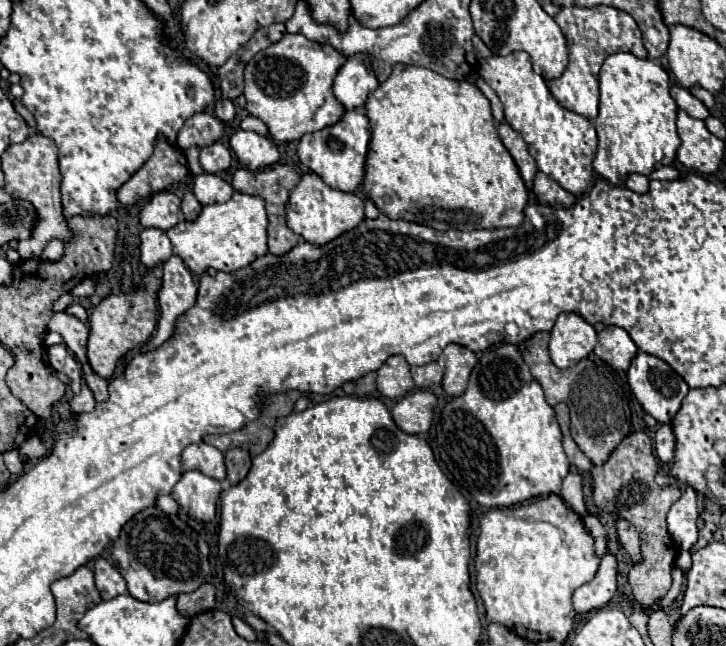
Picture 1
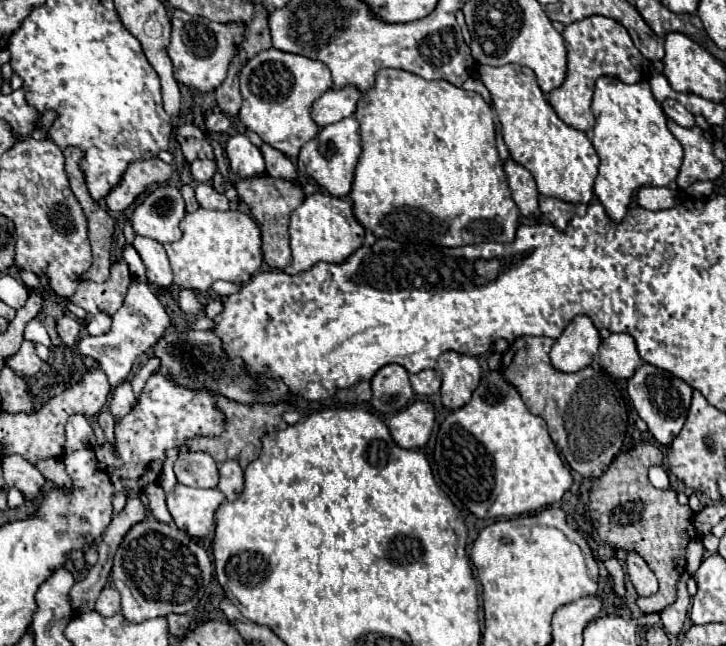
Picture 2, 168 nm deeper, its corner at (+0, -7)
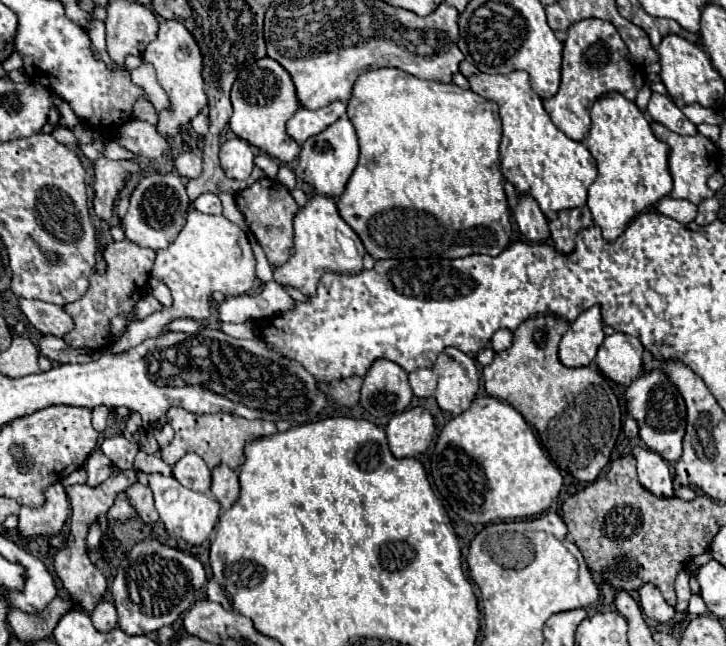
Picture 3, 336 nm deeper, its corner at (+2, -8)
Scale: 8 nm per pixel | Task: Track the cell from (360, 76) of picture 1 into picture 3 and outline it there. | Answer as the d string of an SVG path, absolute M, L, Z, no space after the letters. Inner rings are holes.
M333 102L325 108L319 108L317 112L309 112L305 108L299 108L287 122L285 130L291 140L297 144L303 144L307 138L315 136L317 132L323 132L329 124L333 124L337 118L345 114L343 102Z

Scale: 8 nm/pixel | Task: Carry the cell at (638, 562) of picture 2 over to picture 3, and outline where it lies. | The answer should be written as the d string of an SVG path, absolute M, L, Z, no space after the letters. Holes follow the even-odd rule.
M645 584L645 588L639 588L639 600L645 616L649 616L655 622L669 622L675 616L673 606L669 606L661 592L653 584Z

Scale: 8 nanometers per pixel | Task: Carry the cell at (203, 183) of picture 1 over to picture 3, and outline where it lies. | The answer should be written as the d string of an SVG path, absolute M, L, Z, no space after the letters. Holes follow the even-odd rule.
M201 194L195 202L193 202L193 206L199 210L199 212L205 212L205 214L215 214L215 216L219 216L221 214L221 200L219 200L219 196L215 196L215 194Z

